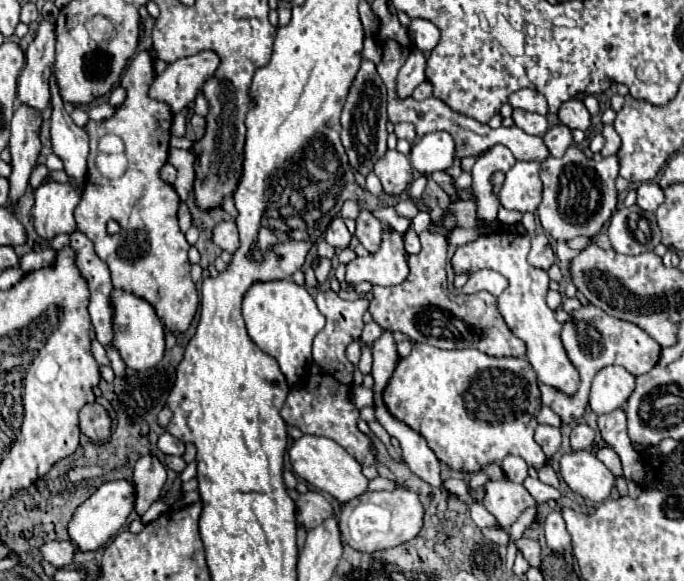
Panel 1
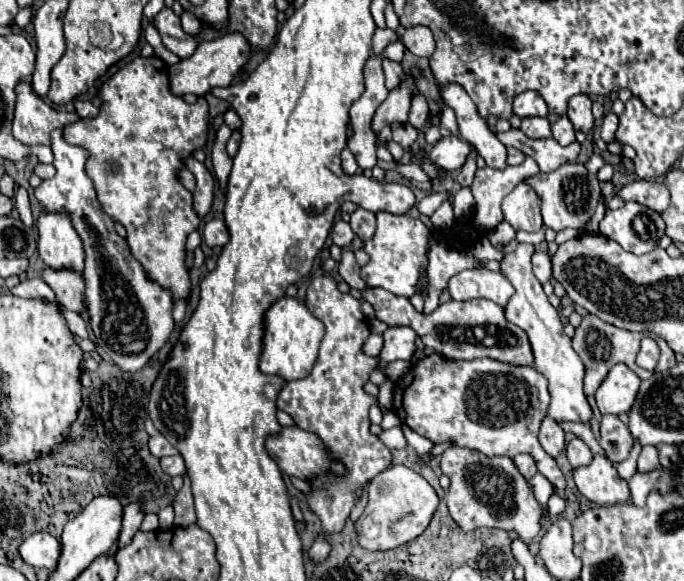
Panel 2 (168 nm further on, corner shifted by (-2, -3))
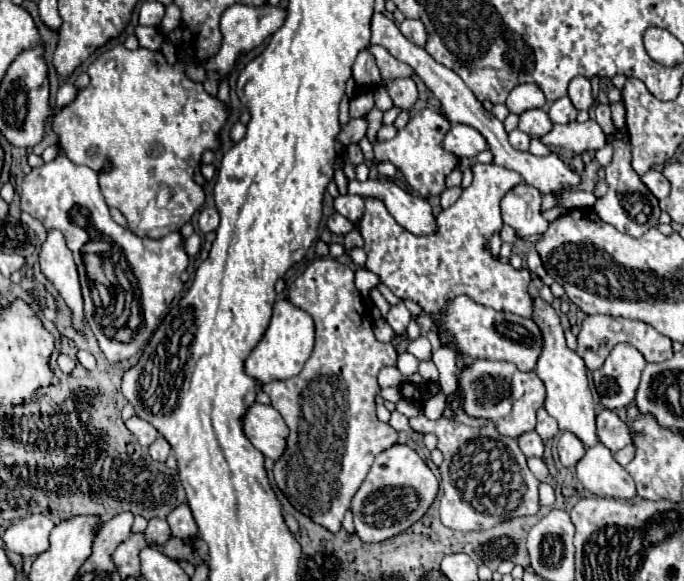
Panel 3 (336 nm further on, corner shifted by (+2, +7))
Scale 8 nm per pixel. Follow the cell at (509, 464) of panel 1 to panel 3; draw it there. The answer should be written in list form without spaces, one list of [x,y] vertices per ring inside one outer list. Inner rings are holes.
[[[536,431],[522,433],[518,437],[518,445],[526,457],[542,457],[542,453],[544,453],[544,441],[540,439],[540,435]]]

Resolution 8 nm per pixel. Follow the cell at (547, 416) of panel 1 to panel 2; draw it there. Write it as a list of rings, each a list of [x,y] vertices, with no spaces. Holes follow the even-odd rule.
[[[562,421],[562,423],[558,423],[566,433],[574,433],[576,437],[580,437],[580,439],[584,439],[586,441],[586,445],[594,451],[594,453],[604,453],[604,449],[598,445],[598,441],[594,439],[594,435],[592,435],[592,431],[590,431],[590,425],[588,423],[572,423],[572,421]]]

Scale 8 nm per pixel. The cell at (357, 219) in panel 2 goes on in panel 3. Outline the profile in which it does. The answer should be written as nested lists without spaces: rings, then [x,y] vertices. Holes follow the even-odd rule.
[[[338,195],[334,199],[334,209],[352,223],[358,223],[364,215],[364,199],[360,195]]]

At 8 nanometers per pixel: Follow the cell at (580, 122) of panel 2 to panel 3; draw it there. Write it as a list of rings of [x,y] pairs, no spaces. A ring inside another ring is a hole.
[[[574,77],[570,81],[570,87],[568,87],[568,97],[572,99],[574,107],[580,111],[580,109],[590,109],[590,105],[594,103],[592,99],[592,89],[590,89],[590,81],[586,77]]]

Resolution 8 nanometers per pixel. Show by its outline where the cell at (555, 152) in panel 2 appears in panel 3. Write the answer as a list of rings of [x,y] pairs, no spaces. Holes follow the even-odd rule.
[[[592,119],[586,123],[572,121],[568,125],[554,125],[554,129],[542,137],[542,141],[562,159],[570,159],[584,151],[598,151],[606,145],[606,135]]]

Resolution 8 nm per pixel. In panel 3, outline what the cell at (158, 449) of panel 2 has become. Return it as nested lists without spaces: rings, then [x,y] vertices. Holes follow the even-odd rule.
[[[130,417],[126,423],[126,429],[136,437],[136,441],[140,443],[140,445],[144,445],[144,447],[148,447],[156,437],[158,437],[158,431],[148,423],[148,421],[144,421],[144,419],[140,419],[140,417]]]

